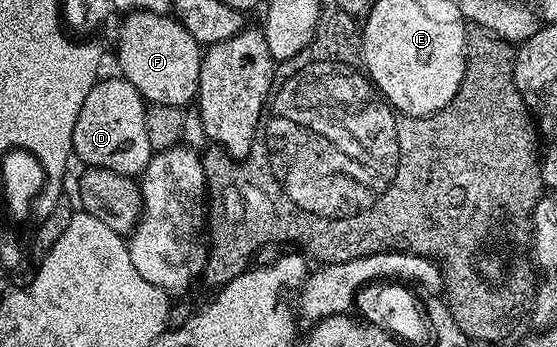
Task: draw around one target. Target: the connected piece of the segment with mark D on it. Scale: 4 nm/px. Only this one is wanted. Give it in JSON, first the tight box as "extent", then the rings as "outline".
{"extent":[72,78,152,176],"outline":[[[99,78],[88,97],[84,97],[80,117],[76,117],[76,129],[72,129],[73,158],[86,167],[103,167],[121,175],[141,176],[152,154],[146,128],[147,106],[142,94],[126,79]]]}

